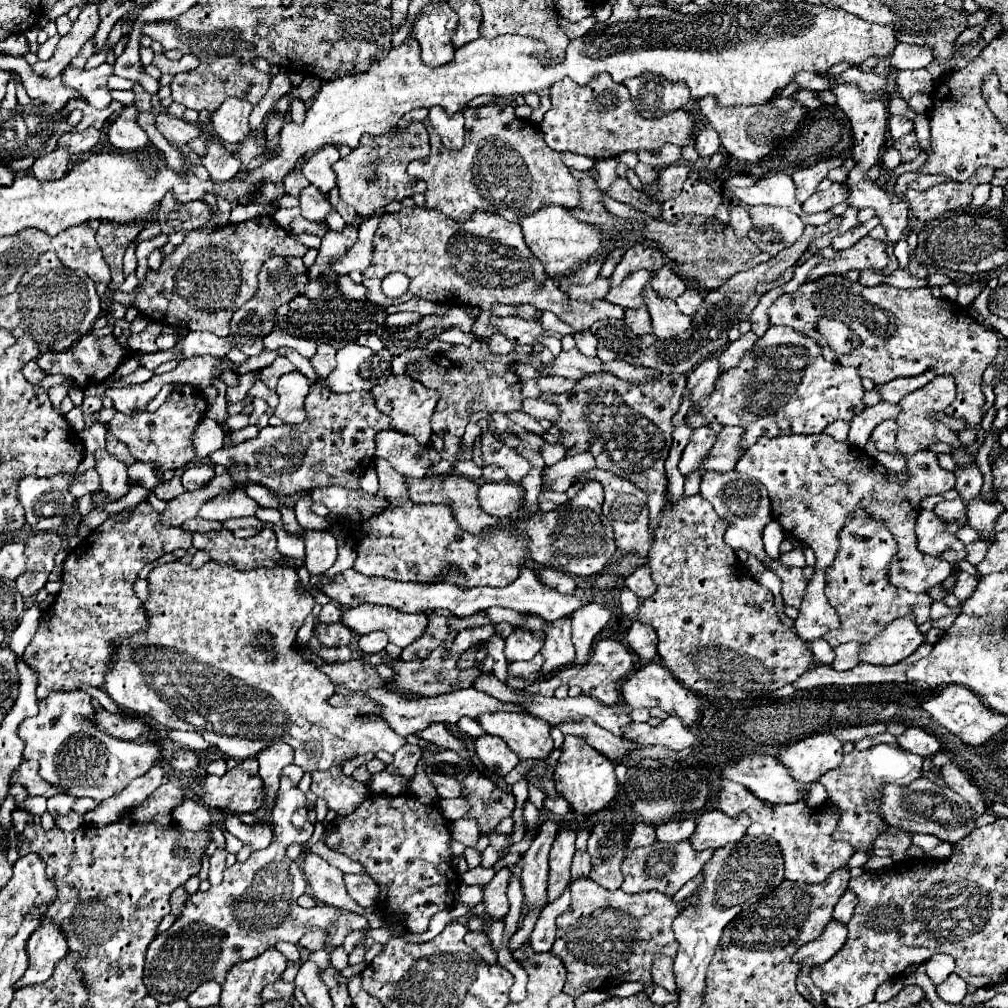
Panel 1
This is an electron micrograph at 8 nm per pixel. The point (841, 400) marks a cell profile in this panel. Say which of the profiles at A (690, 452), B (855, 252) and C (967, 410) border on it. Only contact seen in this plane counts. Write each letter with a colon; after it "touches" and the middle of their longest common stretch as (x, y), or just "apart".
A: touches (701, 426)
B: apart
C: touches (840, 363)

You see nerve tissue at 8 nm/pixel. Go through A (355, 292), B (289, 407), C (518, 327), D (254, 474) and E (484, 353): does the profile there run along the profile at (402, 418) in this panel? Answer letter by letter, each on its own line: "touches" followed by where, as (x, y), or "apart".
A: apart
B: apart
C: apart
D: touches (380, 409)
E: touches (431, 389)

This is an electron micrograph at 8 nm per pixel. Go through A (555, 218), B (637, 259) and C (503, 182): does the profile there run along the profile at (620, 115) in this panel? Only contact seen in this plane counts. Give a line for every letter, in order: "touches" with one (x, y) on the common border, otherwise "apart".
A: apart
B: apart
C: touches (545, 141)

